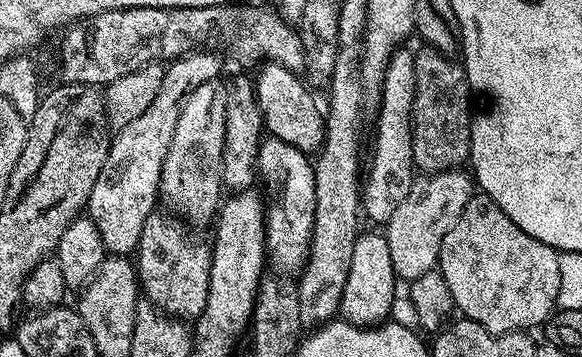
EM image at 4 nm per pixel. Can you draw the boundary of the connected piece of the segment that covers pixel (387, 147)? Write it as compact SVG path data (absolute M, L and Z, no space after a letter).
M398 47L394 49L385 73L381 77L379 94L381 106L377 109L377 130L373 133L373 158L368 159L369 174L364 174L361 187L361 207L364 216L373 221L387 223L399 203L407 199L415 180L415 166L411 151L413 130L413 100L415 99L415 56L414 50Z

